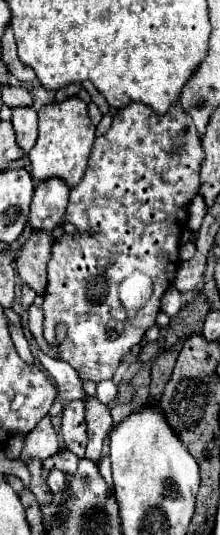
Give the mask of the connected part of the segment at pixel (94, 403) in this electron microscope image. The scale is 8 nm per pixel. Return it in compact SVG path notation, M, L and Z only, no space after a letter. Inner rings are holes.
M86 396L84 400L84 412L86 412L86 426L88 426L88 446L86 446L86 458L92 462L100 460L102 444L106 440L108 430L112 428L112 416L110 408L94 396Z

